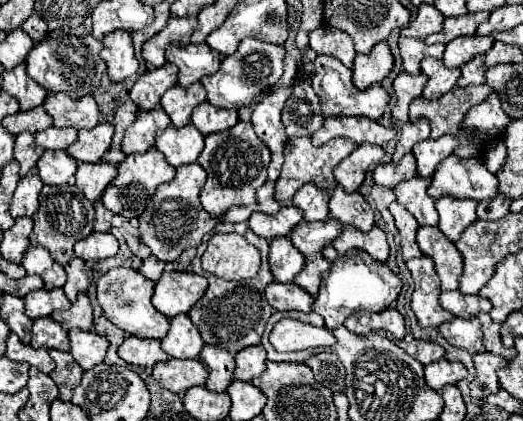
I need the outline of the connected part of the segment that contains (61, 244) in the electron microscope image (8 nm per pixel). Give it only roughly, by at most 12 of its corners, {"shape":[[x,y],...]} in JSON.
{"shape":[[73,184],[43,186],[33,246],[65,266],[93,232],[93,204]]}

